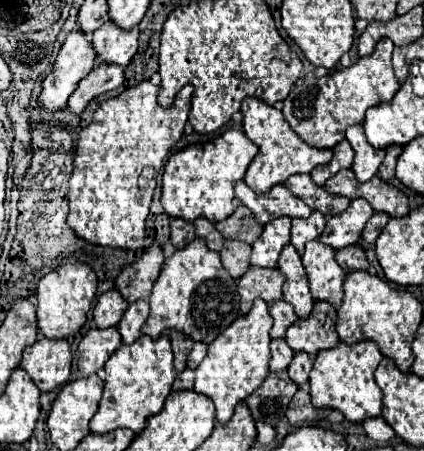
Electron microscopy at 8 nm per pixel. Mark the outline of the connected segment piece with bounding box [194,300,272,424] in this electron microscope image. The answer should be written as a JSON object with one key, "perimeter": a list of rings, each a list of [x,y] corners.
{"perimeter":[[[254,300],[252,310],[246,316],[238,316],[222,332],[222,336],[214,338],[214,342],[208,346],[206,358],[198,364],[194,390],[212,398],[218,422],[226,424],[232,418],[236,404],[250,396],[264,382],[270,362],[270,324],[272,316],[268,312],[268,304]]]}

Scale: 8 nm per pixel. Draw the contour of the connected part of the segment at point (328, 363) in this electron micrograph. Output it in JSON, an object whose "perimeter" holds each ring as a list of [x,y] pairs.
{"perimeter":[[[362,340],[358,344],[340,342],[334,348],[316,354],[310,372],[310,396],[316,408],[338,408],[350,422],[364,422],[370,416],[378,416],[382,410],[382,390],[374,382],[374,370],[382,360],[382,352],[374,340]]]}

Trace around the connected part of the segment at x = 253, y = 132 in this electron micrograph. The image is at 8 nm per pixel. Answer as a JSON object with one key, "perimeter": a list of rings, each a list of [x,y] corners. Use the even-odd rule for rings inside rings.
{"perimeter":[[[246,98],[242,102],[240,112],[244,114],[242,128],[244,128],[246,136],[258,146],[258,154],[250,162],[246,176],[244,176],[244,182],[250,188],[254,188],[256,192],[268,192],[272,186],[286,182],[288,176],[310,172],[312,168],[332,160],[332,150],[310,148],[300,136],[296,136],[292,132],[292,128],[286,124],[284,114],[278,108],[268,106],[266,102],[258,102],[256,98]]]}

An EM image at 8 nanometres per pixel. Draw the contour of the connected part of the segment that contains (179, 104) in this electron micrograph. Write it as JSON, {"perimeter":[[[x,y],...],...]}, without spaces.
{"perimeter":[[[142,80],[136,86],[130,86],[120,96],[104,100],[100,108],[94,114],[94,120],[90,126],[86,126],[80,132],[78,144],[76,144],[76,156],[74,156],[74,170],[70,176],[70,212],[68,212],[68,224],[70,228],[84,240],[92,244],[112,246],[112,248],[130,248],[138,250],[144,246],[144,222],[150,210],[150,202],[158,184],[160,170],[164,168],[164,162],[172,150],[172,146],[180,140],[184,132],[184,124],[188,120],[190,112],[190,100],[194,86],[184,86],[178,94],[172,106],[162,108],[158,100],[160,86],[154,86],[150,80]]]}

